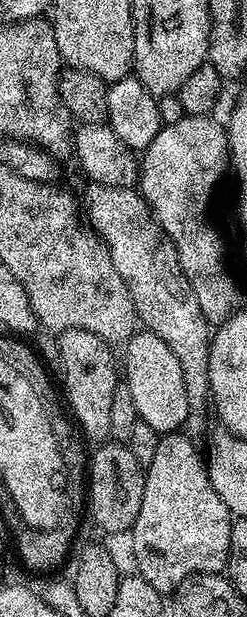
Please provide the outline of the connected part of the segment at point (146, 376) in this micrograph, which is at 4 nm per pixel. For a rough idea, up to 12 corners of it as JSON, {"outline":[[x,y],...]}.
{"outline":[[149,329],[125,344],[124,385],[139,420],[185,428],[190,398],[176,353]]}

